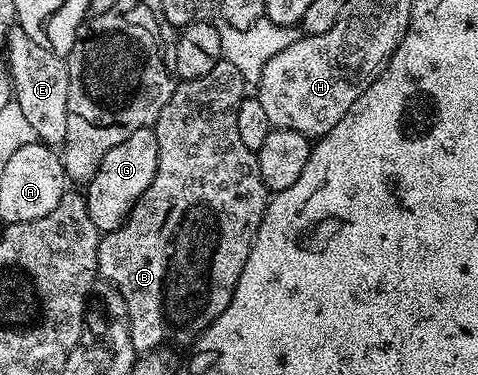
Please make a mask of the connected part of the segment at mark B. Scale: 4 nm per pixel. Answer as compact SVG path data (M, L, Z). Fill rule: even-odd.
M222 59L215 63L215 67L208 75L203 75L199 79L181 81L177 90L171 95L167 107L159 115L157 124L152 126L153 134L157 136L157 146L159 147L159 159L157 160L157 170L155 179L151 179L151 187L143 191L143 195L135 203L133 210L129 212L129 217L124 225L120 225L115 231L104 234L97 242L97 271L102 282L108 283L123 295L123 303L127 303L127 316L131 327L131 343L137 349L138 354L149 353L153 349L168 346L169 341L189 341L192 342L211 322L219 319L231 303L231 295L235 295L235 287L239 283L239 275L243 275L243 263L247 263L247 255L251 255L251 247L255 235L259 231L259 223L265 214L265 207L269 203L271 196L263 183L263 175L259 175L259 163L254 150L243 144L243 139L239 139L239 126L235 124L235 119L239 115L239 103L247 96L247 83L243 75L239 75L239 67L235 63Z

